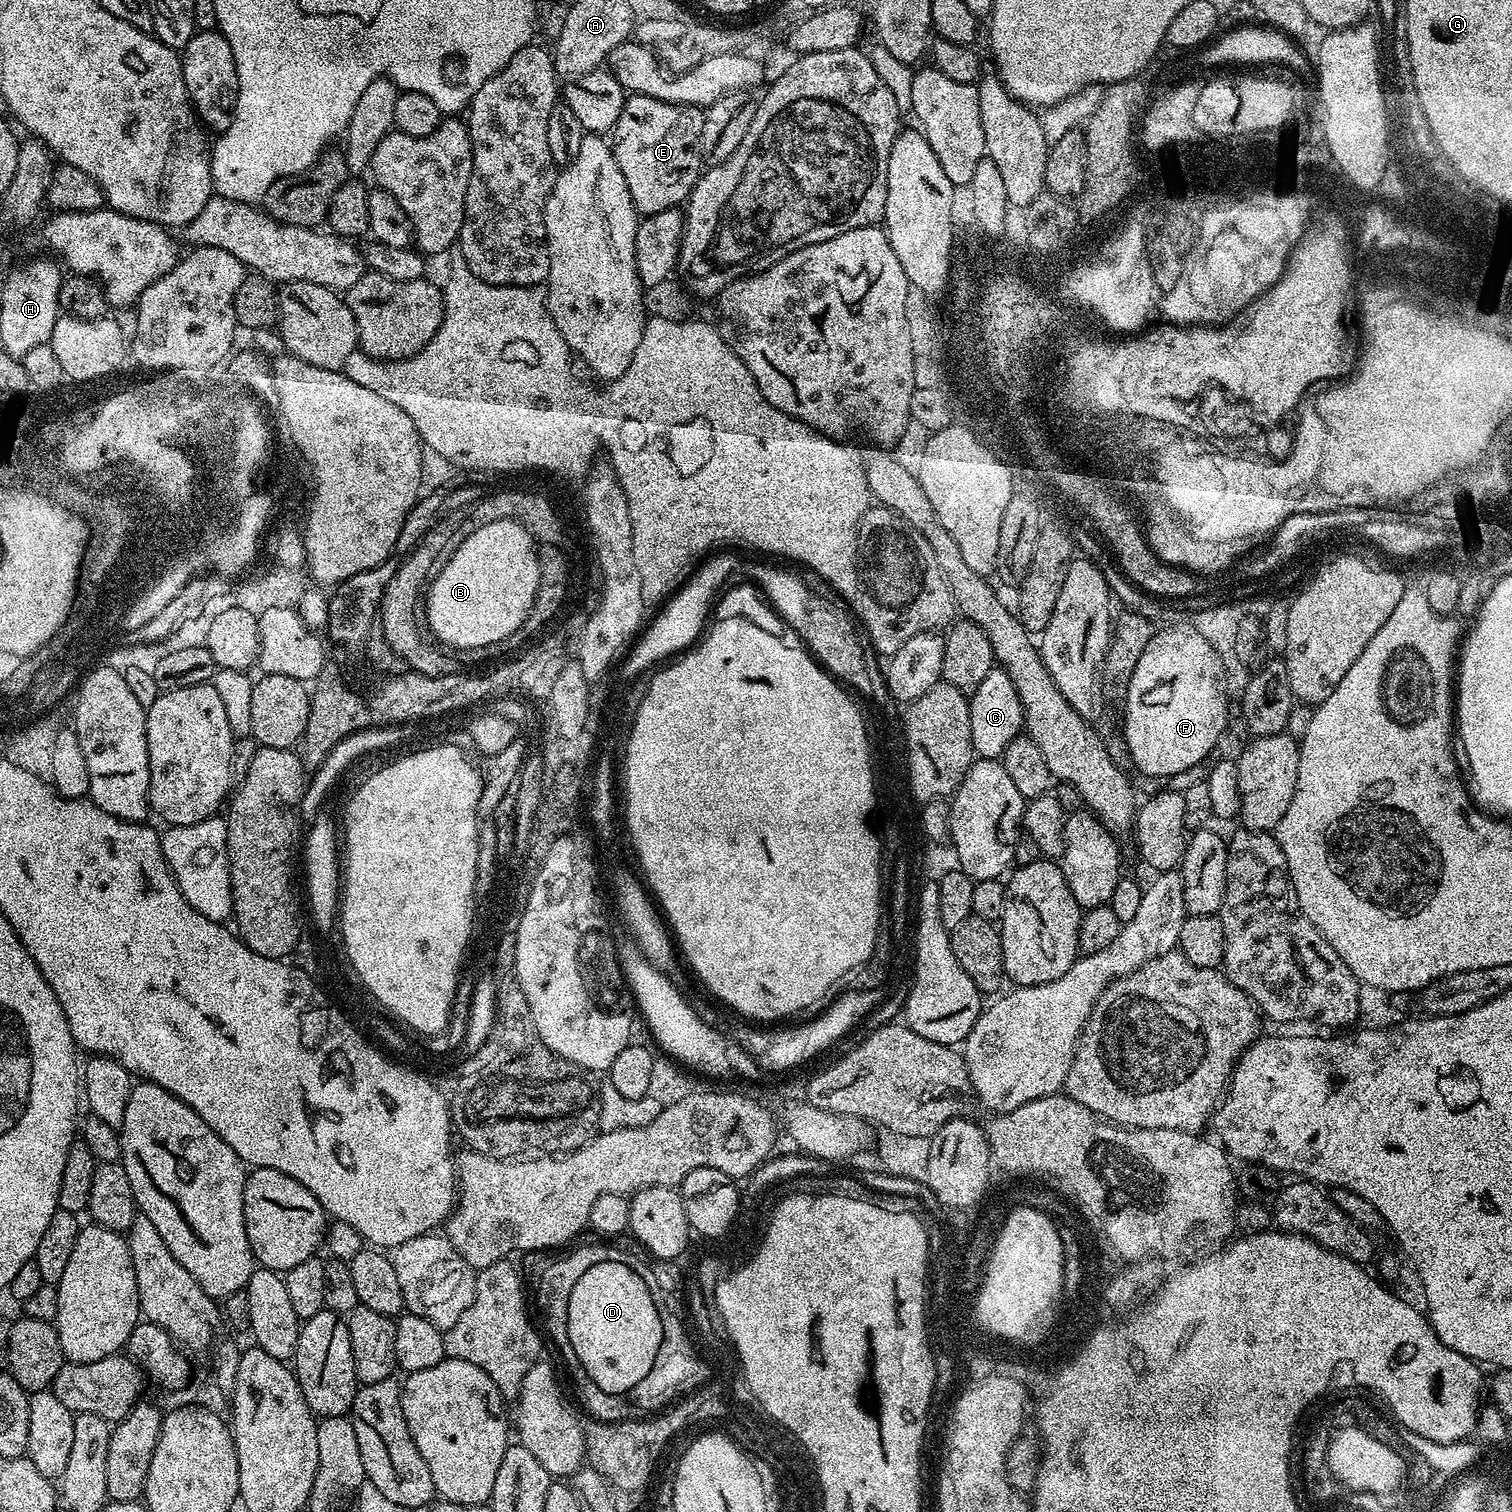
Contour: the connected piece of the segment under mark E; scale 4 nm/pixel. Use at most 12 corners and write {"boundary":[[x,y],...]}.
{"boundary":[[625,99],[610,143],[641,217],[702,171],[705,109]]}

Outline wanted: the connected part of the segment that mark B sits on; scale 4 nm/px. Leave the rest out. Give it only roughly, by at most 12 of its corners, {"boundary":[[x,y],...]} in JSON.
{"boundary":[[517,520],[474,530],[426,592],[427,631],[491,649],[522,626],[540,553]]}

